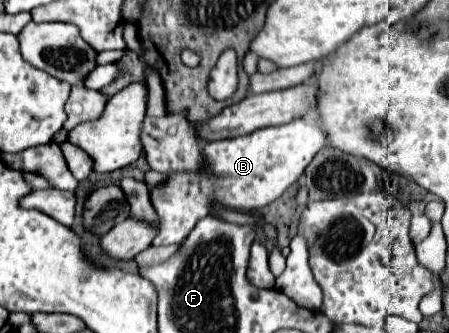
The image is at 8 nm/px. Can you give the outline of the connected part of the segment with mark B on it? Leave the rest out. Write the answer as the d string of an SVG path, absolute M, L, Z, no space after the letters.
M316 117L306 119L294 119L286 125L278 127L264 127L258 129L250 135L244 137L234 137L234 139L224 139L224 141L212 141L202 145L202 151L206 153L206 163L210 165L210 177L194 177L194 173L168 173L166 181L150 191L150 201L152 207L156 209L156 215L160 219L160 231L158 237L154 239L154 245L172 245L172 243L182 243L194 225L210 215L212 205L218 201L226 209L236 209L236 211L252 211L258 207L266 207L268 203L276 201L306 169L306 165L312 161L312 157L326 145L326 135L320 129L320 123Z

